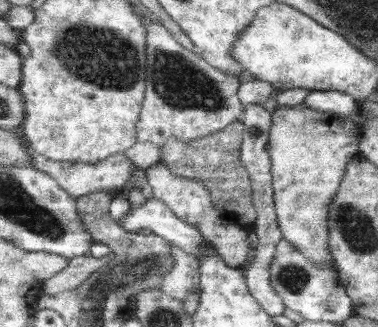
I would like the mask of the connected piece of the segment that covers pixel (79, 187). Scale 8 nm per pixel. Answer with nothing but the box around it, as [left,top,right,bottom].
[23,140,138,198]

